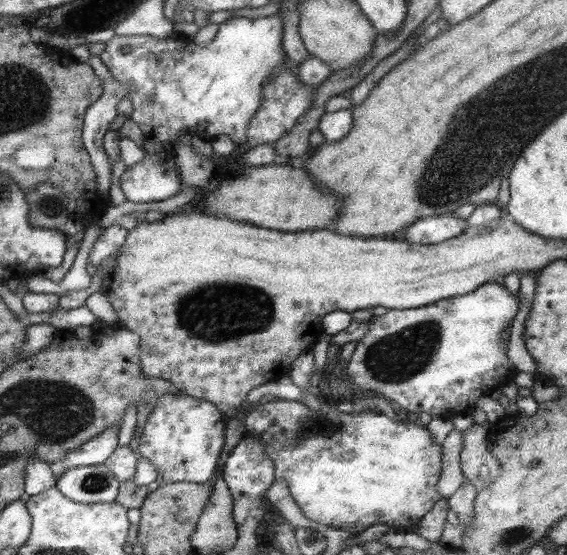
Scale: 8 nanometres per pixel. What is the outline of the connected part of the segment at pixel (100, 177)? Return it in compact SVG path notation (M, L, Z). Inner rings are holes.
M90 54L89 56L88 65L92 65L92 69L96 69L96 73L100 73L104 93L102 93L102 95L100 95L100 99L96 100L94 104L91 104L85 112L83 117L82 141L83 147L86 149L88 158L91 161L91 167L95 171L96 190L98 190L100 195L102 195L102 198L105 199L105 205L107 206L109 205L108 189L110 188L111 163L108 159L108 155L104 153L104 149L102 147L102 136L110 127L110 123L114 121L114 117L118 114L116 112L116 103L127 95L128 89L126 89L124 84L118 83L118 81L111 76L110 71L108 71L101 62L99 55Z

